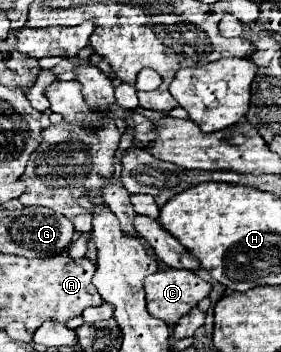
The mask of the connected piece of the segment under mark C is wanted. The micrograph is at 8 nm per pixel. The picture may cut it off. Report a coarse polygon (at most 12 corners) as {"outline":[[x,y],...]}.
{"outline":[[194,271],[148,275],[148,313],[176,325],[210,293]]}

